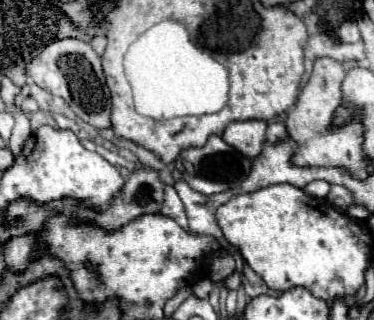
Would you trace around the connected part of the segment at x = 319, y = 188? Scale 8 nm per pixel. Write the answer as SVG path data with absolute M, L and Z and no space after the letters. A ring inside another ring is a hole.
M315 180L315 182L307 184L305 192L307 192L309 196L315 196L315 198L325 198L327 192L329 192L329 184L327 184L325 180Z

